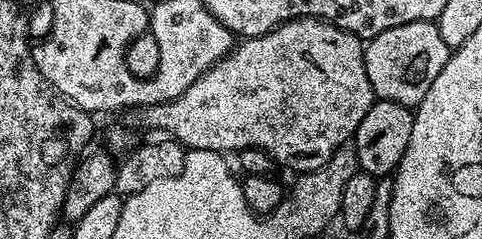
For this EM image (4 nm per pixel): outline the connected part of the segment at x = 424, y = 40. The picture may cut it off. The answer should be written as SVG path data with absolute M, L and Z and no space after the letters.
M436 22L408 23L387 29L364 44L365 68L371 89L377 99L395 101L410 109L427 97L431 81L439 77L439 69L447 65L451 48L439 33Z

